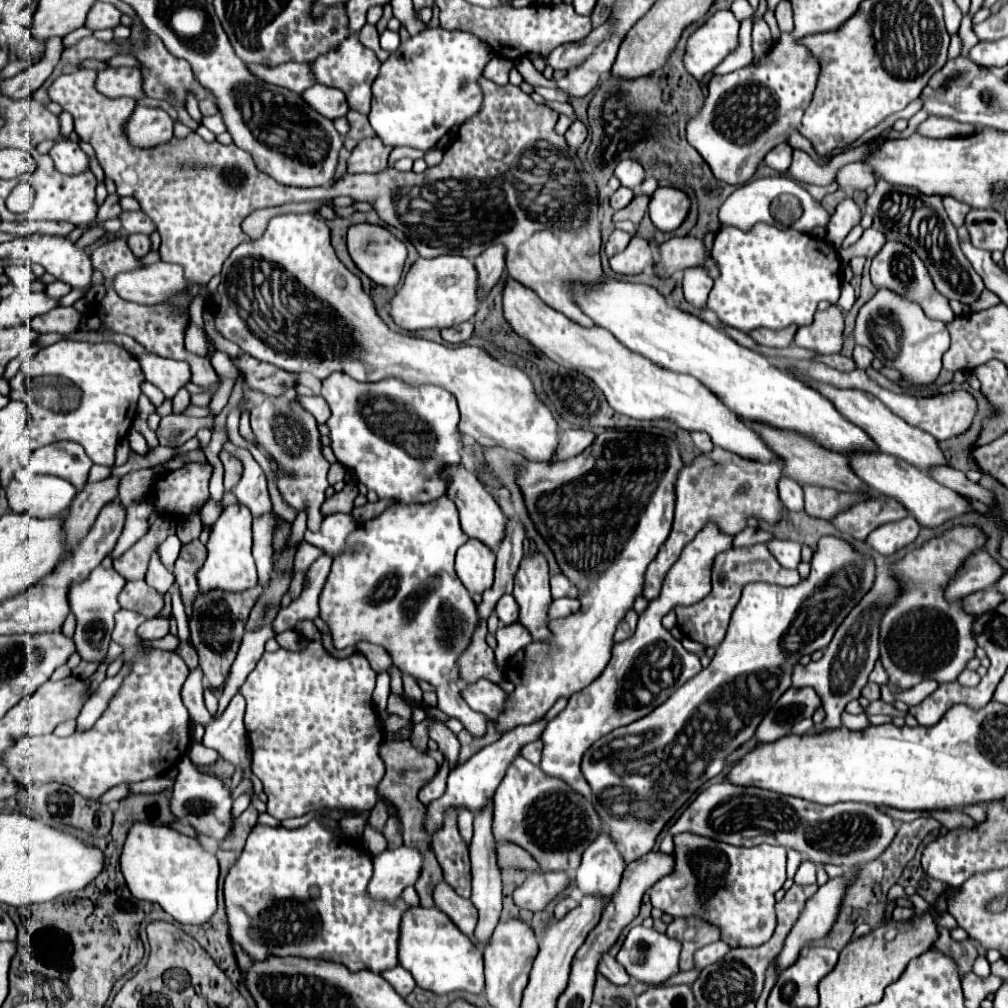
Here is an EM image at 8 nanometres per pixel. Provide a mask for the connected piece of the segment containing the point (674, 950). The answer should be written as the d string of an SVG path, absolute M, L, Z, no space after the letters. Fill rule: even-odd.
M634 926L628 932L616 960L624 966L624 970L630 974L632 980L644 982L644 984L664 984L668 978L672 978L674 974L680 972L678 970L680 950L682 950L682 944L678 940L672 940L666 934L656 932L654 928Z

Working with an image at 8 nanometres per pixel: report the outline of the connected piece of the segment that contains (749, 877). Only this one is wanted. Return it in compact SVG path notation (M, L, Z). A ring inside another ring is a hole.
M682 832L674 836L674 872L650 888L654 908L674 918L698 916L722 928L722 940L732 948L760 946L776 928L774 894L786 882L786 850L782 846L730 846L706 836Z

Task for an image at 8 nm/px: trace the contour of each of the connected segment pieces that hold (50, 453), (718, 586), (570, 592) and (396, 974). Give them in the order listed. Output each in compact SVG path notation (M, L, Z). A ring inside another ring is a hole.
M52 442L44 448L34 450L30 460L30 470L64 478L78 490L82 490L82 486L86 484L90 468L90 458L82 450L82 446L74 442Z
M756 544L748 548L732 548L726 554L716 556L712 566L712 592L692 606L678 606L678 628L684 636L694 642L700 642L704 648L718 646L724 640L732 610L740 600L740 592L750 582L770 582L778 586L794 586L800 582L798 570L786 570L778 560L766 550L766 544Z
M558 574L558 576L552 576L550 578L550 588L552 588L552 598L578 598L578 588L564 576L564 574Z
M402 966L390 968L390 970L382 972L380 976L382 976L386 982L390 982L390 986L392 986L392 988L402 996L402 998L406 998L406 996L414 990L414 986L416 986L416 982L414 982L412 974L410 974L410 972L406 972Z

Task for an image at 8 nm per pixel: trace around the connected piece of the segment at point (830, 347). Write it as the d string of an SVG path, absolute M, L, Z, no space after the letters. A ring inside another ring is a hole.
M828 306L824 312L816 312L814 322L800 326L796 332L796 346L814 350L818 354L838 354L844 344L844 316L838 306Z

